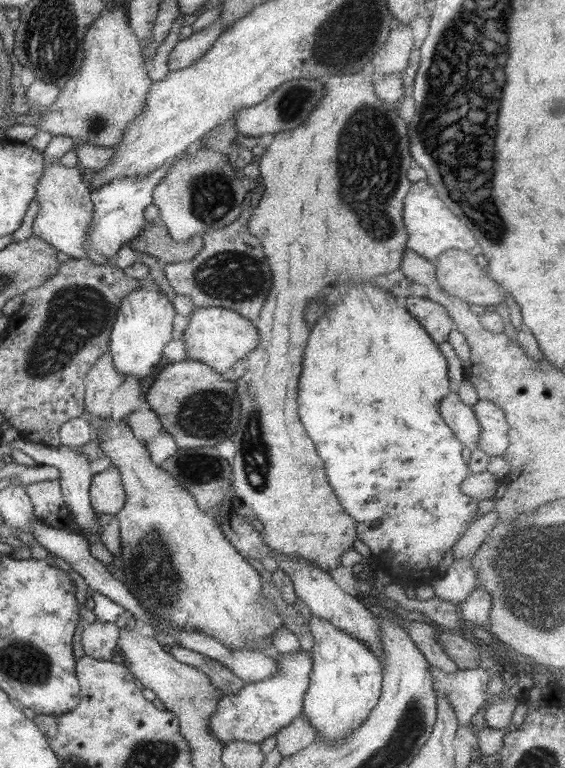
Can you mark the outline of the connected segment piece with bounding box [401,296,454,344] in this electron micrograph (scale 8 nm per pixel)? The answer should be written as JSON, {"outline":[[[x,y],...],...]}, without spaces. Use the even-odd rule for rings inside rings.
{"outline":[[[407,297],[401,301],[406,311],[425,329],[434,343],[448,340],[448,334],[454,328],[445,308],[427,298]]]}

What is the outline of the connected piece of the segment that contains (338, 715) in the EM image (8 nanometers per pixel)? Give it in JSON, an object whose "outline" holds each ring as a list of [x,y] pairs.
{"outline":[[[311,615],[308,621],[306,630],[313,638],[312,648],[309,650],[312,656],[312,669],[309,673],[308,689],[303,696],[301,712],[323,742],[334,744],[345,740],[356,728],[359,728],[377,705],[380,698],[382,668],[373,653],[361,645],[355,637],[331,627],[331,624],[322,618]]]}

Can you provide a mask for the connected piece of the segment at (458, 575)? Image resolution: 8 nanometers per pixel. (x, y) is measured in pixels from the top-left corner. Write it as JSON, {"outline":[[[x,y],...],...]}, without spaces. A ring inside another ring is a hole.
{"outline":[[[469,558],[453,560],[445,576],[436,577],[430,584],[435,597],[458,606],[475,589],[476,580]]]}

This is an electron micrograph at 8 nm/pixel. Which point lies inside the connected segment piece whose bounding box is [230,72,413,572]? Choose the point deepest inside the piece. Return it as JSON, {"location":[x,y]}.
{"location":[330,212]}

